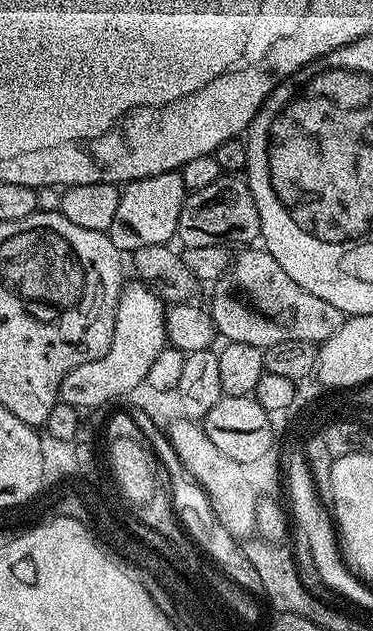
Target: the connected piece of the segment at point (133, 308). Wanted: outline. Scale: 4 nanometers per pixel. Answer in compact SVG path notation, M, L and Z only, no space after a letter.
M138 280L132 282L131 286L130 283L123 285L122 294L118 297L118 307L113 312L116 316L116 328L108 352L104 352L104 356L100 356L100 360L80 364L80 368L72 368L72 372L68 372L68 376L64 376L58 397L61 401L67 402L69 406L79 408L102 406L105 402L112 401L113 398L122 398L125 394L132 393L138 385L141 387L145 383L152 360L156 360L156 356L160 356L160 352L168 344L166 340L167 307L163 300L142 282Z

